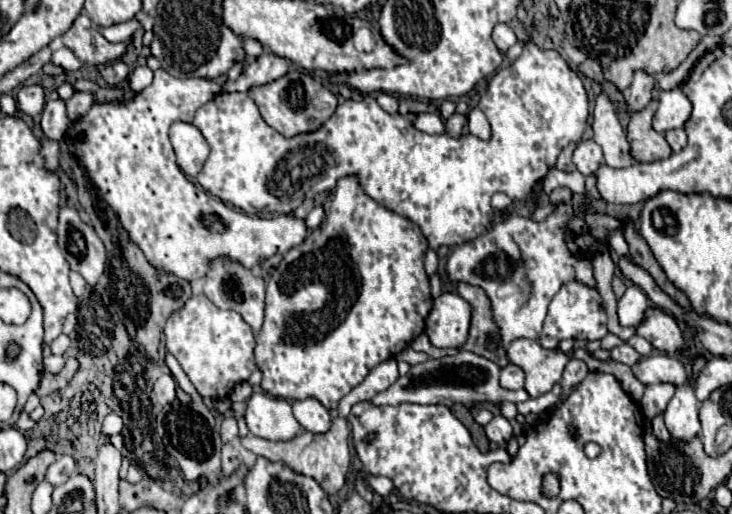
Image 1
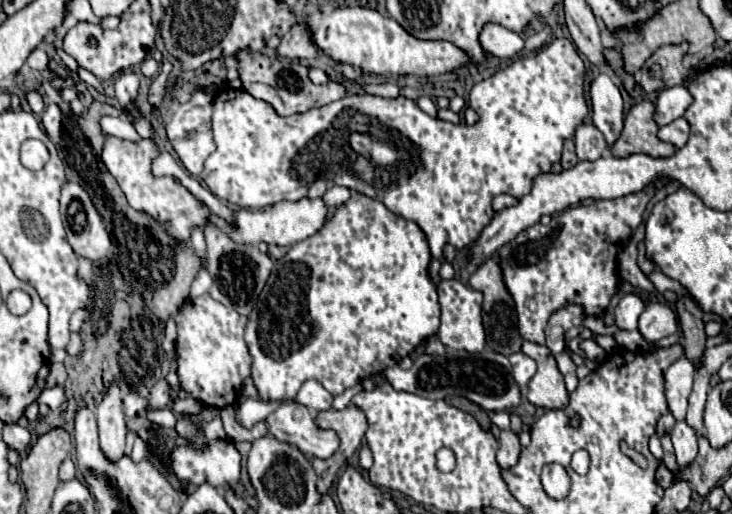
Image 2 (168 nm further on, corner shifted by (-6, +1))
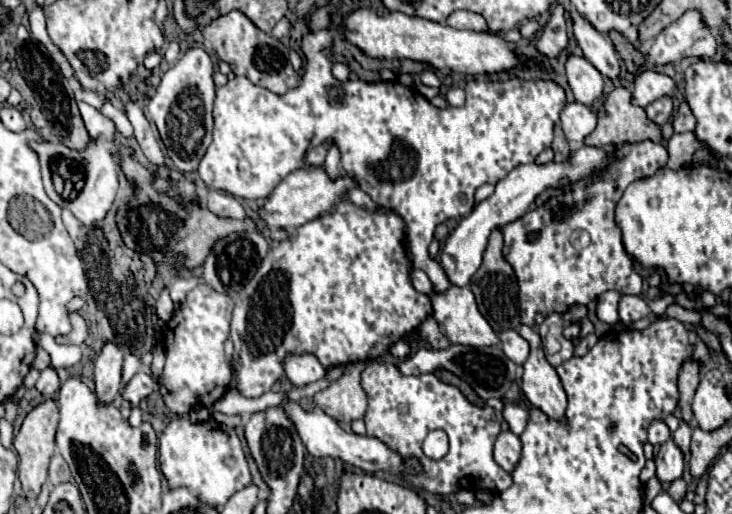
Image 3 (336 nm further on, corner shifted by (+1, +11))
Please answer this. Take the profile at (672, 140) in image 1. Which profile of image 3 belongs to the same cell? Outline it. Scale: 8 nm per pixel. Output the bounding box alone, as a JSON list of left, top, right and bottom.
[646,98,672,126]

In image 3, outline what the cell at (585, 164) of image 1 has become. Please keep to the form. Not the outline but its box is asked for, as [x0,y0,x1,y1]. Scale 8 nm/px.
[560,102,596,142]

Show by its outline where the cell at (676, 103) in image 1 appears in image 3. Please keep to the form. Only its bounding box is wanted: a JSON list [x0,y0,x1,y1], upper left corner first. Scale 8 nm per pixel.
[632,70,676,108]

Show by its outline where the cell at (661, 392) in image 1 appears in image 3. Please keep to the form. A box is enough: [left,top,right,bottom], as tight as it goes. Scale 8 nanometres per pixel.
[648,420,670,446]

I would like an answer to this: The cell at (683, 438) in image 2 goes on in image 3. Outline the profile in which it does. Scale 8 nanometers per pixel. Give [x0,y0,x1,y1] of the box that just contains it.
[656,438,686,482]

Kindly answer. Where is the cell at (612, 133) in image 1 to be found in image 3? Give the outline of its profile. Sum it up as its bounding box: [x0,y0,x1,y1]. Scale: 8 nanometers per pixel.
[566,56,604,114]

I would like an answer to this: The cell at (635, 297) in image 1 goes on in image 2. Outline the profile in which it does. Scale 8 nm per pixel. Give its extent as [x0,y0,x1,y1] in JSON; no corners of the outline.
[613,294,645,330]

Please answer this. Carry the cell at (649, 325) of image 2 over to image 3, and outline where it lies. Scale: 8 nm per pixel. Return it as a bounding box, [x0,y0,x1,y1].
[620,296,652,324]

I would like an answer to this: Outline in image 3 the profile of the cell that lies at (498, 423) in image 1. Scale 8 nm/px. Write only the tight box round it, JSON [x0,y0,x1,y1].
[494,430,522,472]

